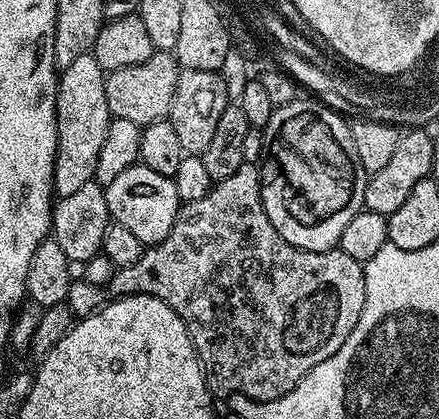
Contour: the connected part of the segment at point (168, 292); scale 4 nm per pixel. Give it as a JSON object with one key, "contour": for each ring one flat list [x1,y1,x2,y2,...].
{"contour":[[243,164,240,168,236,168,236,172,232,172,232,176,228,176,228,180,214,183,208,196,200,200,181,203,176,220,172,224,172,232,168,232,164,241,157,242,155,246,145,247,140,260,136,260,136,264,117,267,112,280,108,280,108,284,101,286,100,284,88,284,81,280,71,281,65,303,73,312,75,319,80,319,92,316,109,302,115,302,117,298,127,298,133,294,147,294,156,296,156,300,164,300,164,304,168,304,168,308,172,308,172,312,176,312,176,316,184,320,188,328,188,336,194,341,194,351,198,354,198,360,202,364,211,395,242,394,245,398,252,399,253,402,271,402,292,392,292,388,300,384,300,380,308,371,316,368,316,364,328,360,328,356,335,354,340,344,348,340,352,328,356,328,360,320,360,312,366,306,366,271,363,263,352,260,352,256,348,256,340,249,312,252,288,244,288,240,284,240,284,236,276,232,272,220,268,220,268,212,262,203,262,176,259,167,254,164]]}

